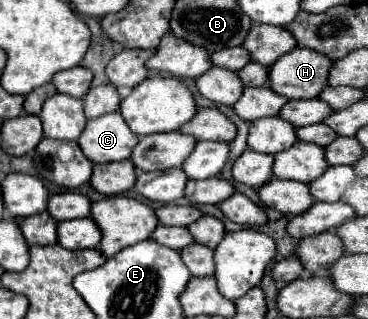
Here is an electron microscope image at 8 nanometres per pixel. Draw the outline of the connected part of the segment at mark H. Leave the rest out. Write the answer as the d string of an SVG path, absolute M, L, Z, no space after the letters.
M294 48L268 70L268 86L290 100L316 98L326 86L330 60L308 48Z

